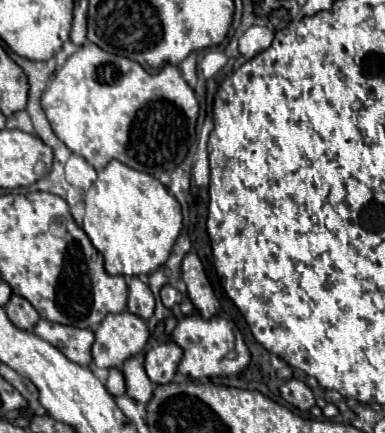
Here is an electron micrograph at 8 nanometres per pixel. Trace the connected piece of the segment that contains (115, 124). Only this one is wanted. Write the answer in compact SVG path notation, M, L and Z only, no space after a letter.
M90 42L72 54L66 64L54 74L42 94L42 108L52 124L54 134L74 154L86 158L94 170L102 170L110 160L118 160L134 170L152 176L158 176L160 172L172 172L186 158L188 148L196 136L194 128L200 110L192 88L186 84L176 66L168 64L158 74L150 74L140 64L104 52Z

